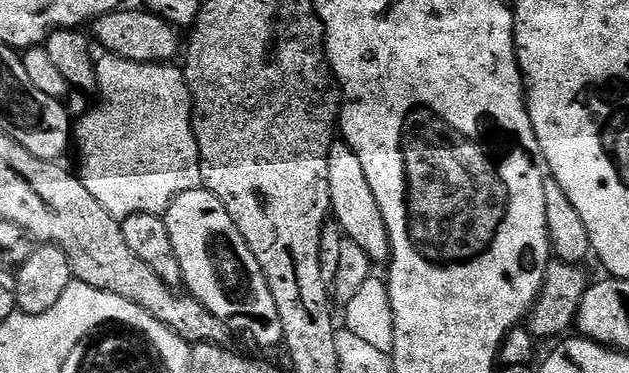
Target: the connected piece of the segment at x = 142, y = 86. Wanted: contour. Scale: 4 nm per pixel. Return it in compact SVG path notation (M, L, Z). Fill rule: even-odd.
M102 55L97 58L98 70L97 92L102 93L102 102L95 109L90 109L82 118L76 121L76 147L78 143L78 166L76 172L78 178L88 187L90 194L95 197L96 203L104 207L114 217L119 219L133 213L165 214L166 208L172 203L172 199L188 189L196 189L202 185L202 172L200 171L200 155L198 144L194 138L194 123L192 120L192 106L190 103L190 89L186 86L186 74L181 68L177 69L174 63L147 63L145 61L129 61L123 57Z

